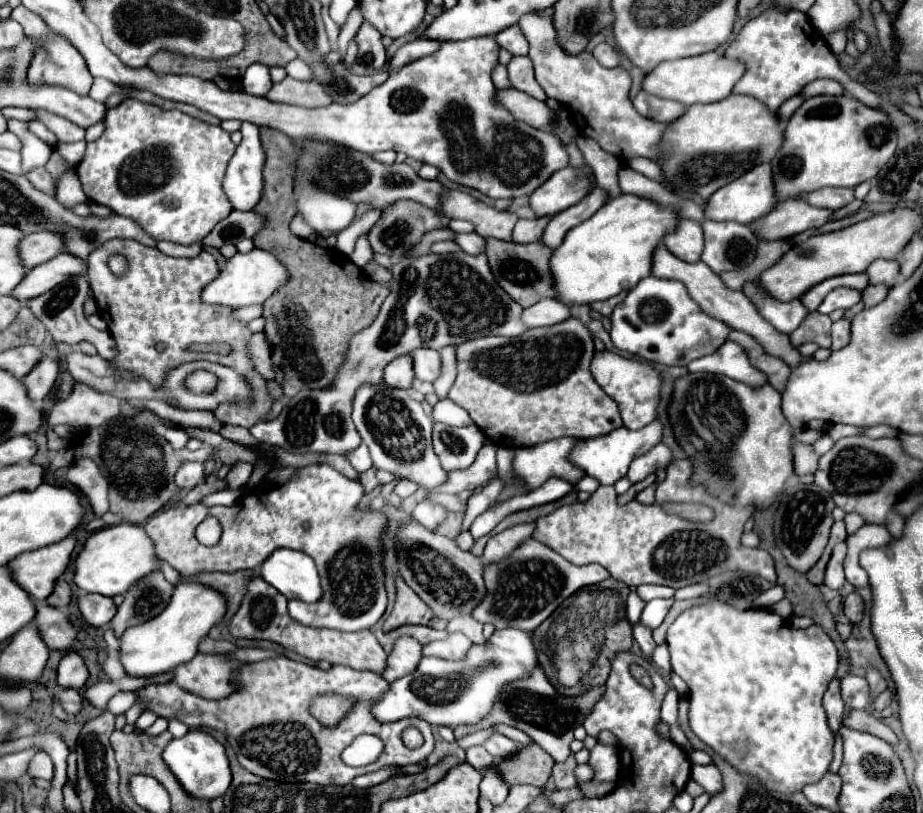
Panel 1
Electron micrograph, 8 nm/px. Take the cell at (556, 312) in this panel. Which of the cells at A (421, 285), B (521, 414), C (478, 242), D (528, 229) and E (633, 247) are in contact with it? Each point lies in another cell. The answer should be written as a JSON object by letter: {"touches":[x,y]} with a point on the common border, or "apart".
{"A":{"touches":[521,320]},"B":{"touches":[549,325]},"C":"apart","D":"apart","E":{"touches":[561,302]}}

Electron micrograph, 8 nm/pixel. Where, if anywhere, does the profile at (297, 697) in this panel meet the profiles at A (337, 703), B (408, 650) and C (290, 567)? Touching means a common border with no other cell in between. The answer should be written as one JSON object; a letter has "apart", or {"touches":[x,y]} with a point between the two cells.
{"A":{"touches":[335,695]},"B":{"touches":[385,679]},"C":"apart"}

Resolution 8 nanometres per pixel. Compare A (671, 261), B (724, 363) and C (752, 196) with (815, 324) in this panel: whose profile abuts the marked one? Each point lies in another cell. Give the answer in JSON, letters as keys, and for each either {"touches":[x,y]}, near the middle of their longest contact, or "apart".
{"A":{"touches":[791,340]},"B":"apart","C":"apart"}

